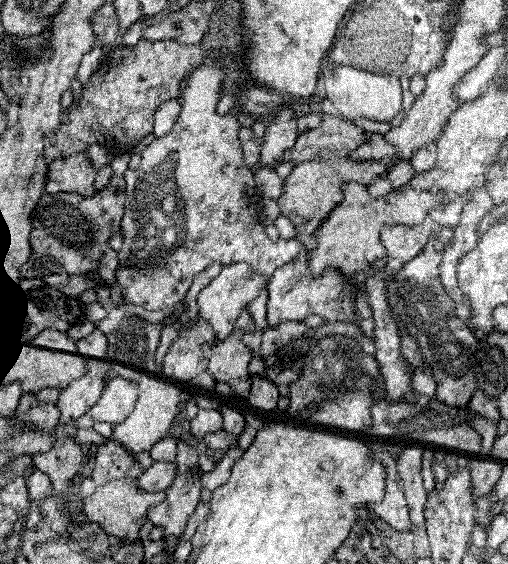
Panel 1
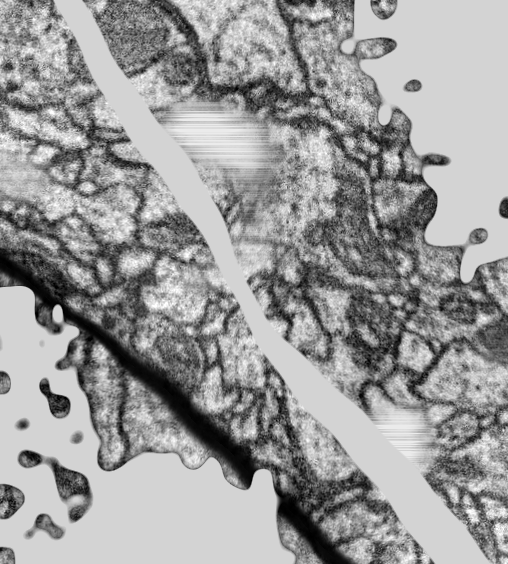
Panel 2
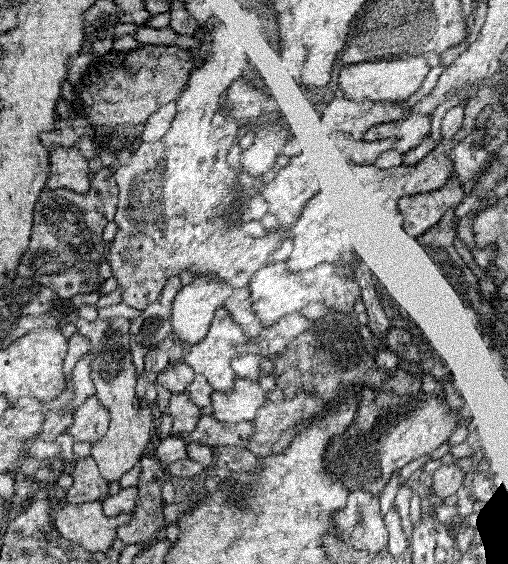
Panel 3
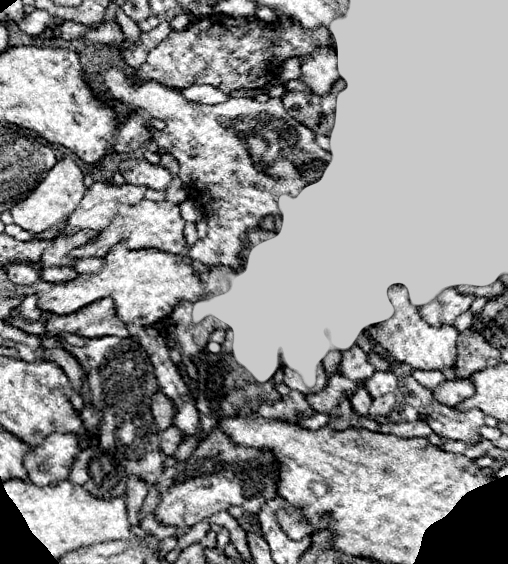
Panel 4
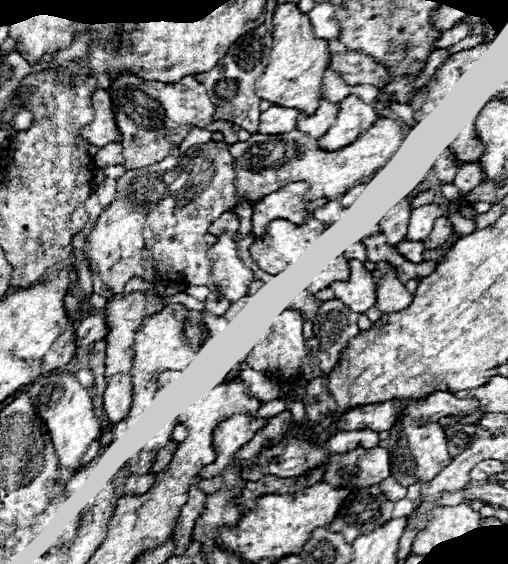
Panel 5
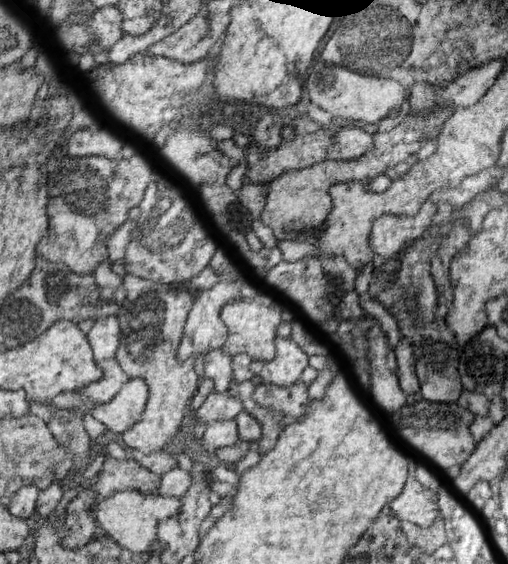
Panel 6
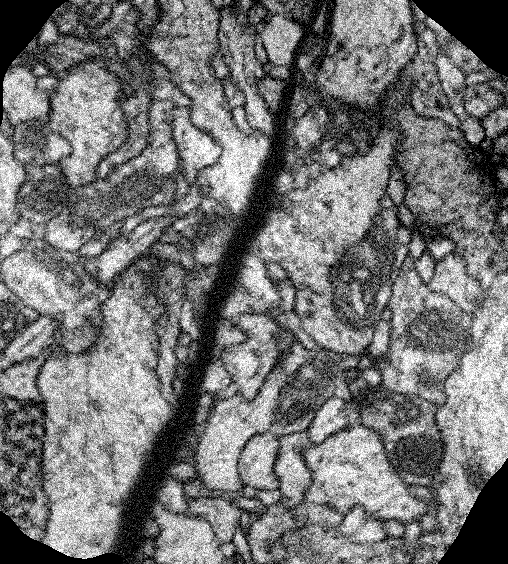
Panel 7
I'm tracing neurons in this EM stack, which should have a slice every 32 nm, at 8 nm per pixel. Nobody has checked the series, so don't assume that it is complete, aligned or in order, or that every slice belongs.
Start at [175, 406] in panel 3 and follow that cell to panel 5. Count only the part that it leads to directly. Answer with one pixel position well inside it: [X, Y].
[394, 222]

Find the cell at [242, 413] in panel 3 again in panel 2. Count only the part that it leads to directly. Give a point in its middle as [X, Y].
[211, 397]

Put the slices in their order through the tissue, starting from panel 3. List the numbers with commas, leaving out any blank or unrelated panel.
3, 4, 1, 7, 6, 5, 2

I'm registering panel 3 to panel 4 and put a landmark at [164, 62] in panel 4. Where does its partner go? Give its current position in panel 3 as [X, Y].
[170, 64]

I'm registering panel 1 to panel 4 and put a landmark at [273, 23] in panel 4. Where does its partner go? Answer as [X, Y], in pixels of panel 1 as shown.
[78, 104]

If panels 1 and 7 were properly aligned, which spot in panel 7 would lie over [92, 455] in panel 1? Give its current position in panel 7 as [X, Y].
[243, 520]

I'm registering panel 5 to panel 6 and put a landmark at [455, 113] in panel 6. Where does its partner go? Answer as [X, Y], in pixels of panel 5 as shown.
[108, 520]

